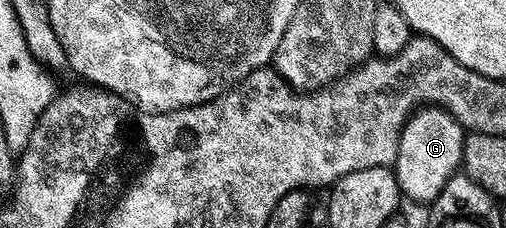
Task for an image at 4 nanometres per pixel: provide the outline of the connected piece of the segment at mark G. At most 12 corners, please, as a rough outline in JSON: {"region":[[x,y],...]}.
{"region":[[416,111],[393,164],[400,192],[434,203],[460,170],[464,127]]}

